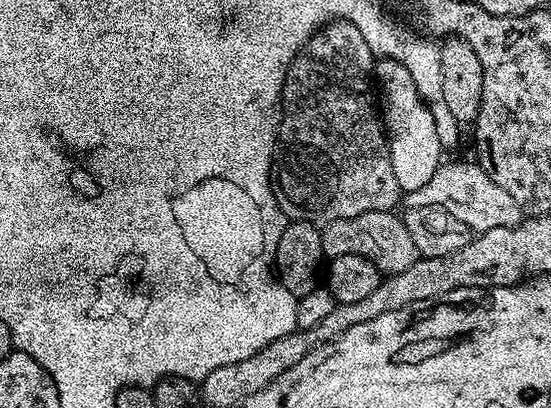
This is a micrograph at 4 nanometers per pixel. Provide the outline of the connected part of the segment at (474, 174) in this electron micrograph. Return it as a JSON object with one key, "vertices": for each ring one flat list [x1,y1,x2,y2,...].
{"vertices":[[469,161,440,164,438,171,434,171,430,183,418,187,418,191,403,194,403,204,408,209,437,205,450,211,450,215,461,220,466,227,476,233,485,233,494,227,519,225,522,220,520,205,514,203,514,198,508,192,502,191,502,187,498,187,494,179,490,179,490,175,486,175,486,171,480,168,479,164]]}

